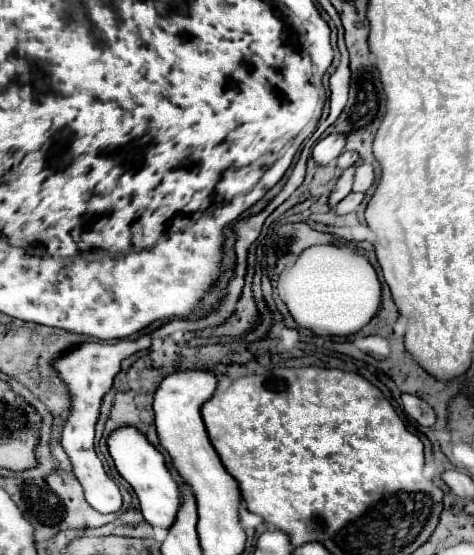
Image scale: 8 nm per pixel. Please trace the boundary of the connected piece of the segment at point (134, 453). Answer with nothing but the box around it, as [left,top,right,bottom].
[106,425,180,529]

